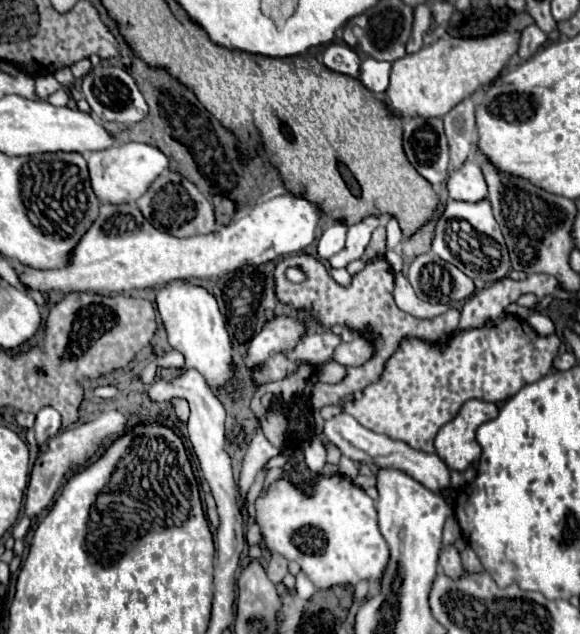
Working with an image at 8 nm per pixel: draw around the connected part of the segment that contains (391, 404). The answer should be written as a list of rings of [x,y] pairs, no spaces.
[[[501,316],[483,328],[453,334],[445,352],[435,344],[405,338],[393,358],[389,358],[381,380],[369,384],[361,400],[351,400],[341,406],[377,434],[401,440],[421,452],[435,452],[433,438],[437,430],[451,422],[467,400],[505,402],[525,384],[537,382],[551,372],[559,344],[557,334],[547,338],[539,336],[525,320],[515,316]]]

